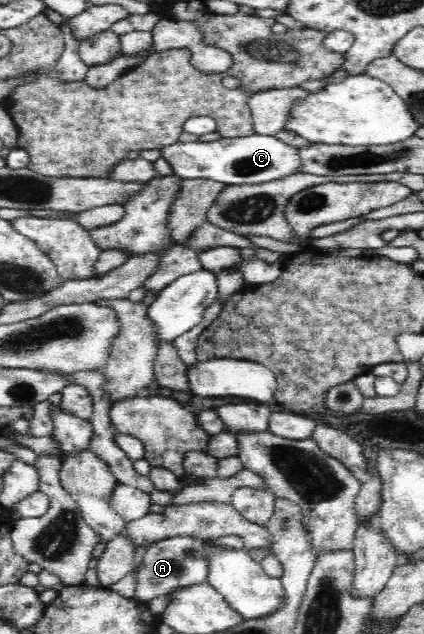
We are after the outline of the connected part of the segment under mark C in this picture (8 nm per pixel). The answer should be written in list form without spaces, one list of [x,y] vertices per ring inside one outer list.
[[[252,134],[240,138],[221,137],[210,142],[176,143],[161,150],[161,157],[182,179],[208,179],[226,185],[251,185],[285,179],[299,173],[299,149],[275,136]]]

